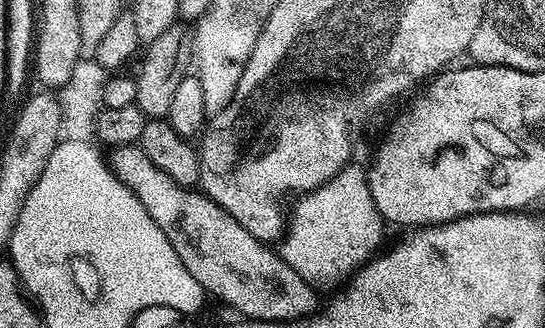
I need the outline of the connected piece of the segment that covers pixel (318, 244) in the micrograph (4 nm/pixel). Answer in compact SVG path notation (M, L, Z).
M354 166L343 167L326 183L305 192L294 212L289 212L280 239L282 260L319 293L345 284L383 246L384 220L372 201L367 172Z

